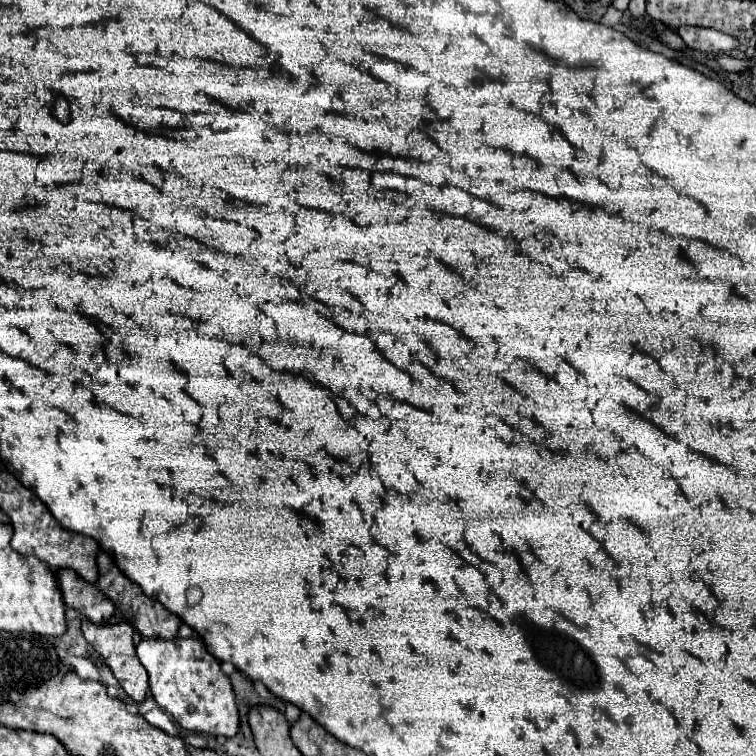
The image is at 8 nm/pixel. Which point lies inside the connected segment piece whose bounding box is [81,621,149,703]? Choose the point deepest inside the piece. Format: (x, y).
(114, 643)

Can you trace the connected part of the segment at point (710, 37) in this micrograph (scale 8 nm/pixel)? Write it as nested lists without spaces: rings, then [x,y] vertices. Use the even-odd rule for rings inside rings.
[[[681,27],[679,35],[691,49],[697,49],[697,51],[703,51],[703,53],[723,55],[723,53],[731,53],[739,47],[739,41],[735,37],[719,33],[717,29]]]

